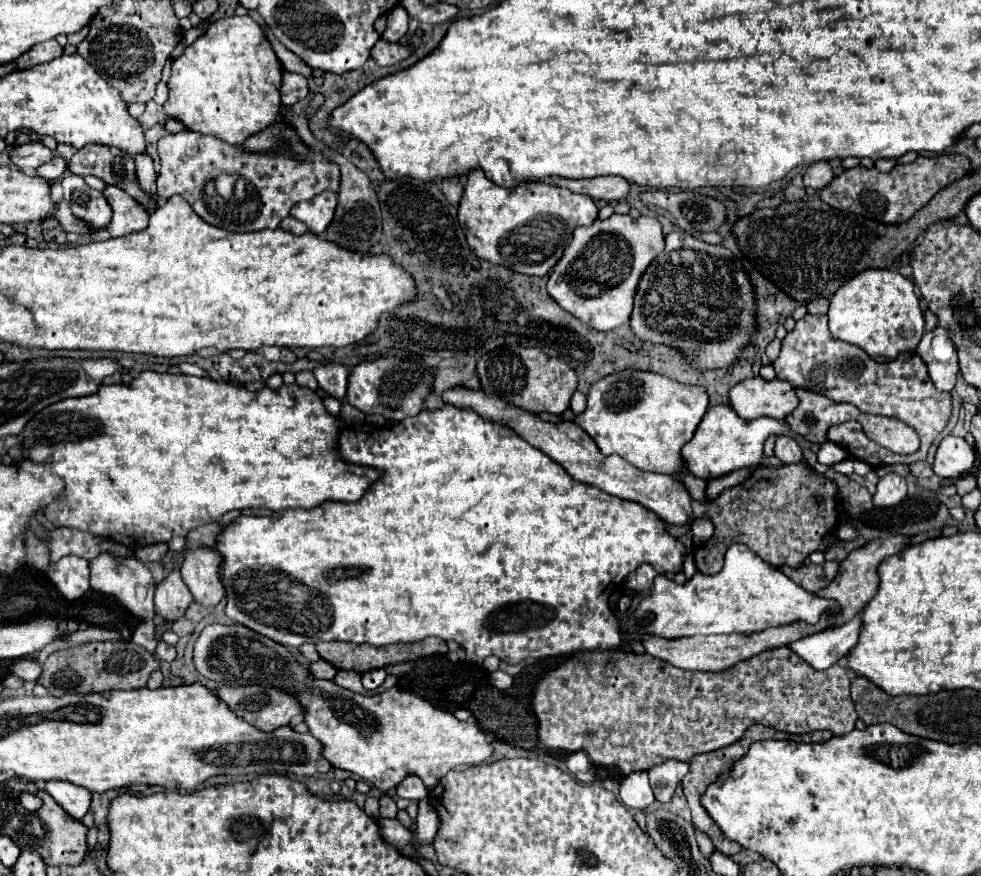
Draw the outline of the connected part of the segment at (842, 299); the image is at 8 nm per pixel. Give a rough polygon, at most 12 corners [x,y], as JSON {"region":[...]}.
{"region":[[860,272],[829,301],[830,332],[878,362],[924,334],[914,282]]}

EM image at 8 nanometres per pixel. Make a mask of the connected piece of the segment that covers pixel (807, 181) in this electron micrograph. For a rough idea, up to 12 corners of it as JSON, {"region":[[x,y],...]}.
{"region":[[826,162],[812,164],[804,174],[804,188],[822,190],[832,180]]}

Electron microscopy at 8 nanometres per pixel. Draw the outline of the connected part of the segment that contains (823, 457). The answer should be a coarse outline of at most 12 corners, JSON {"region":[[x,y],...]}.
{"region":[[828,441],[820,446],[817,460],[833,466],[847,454],[838,444]]}

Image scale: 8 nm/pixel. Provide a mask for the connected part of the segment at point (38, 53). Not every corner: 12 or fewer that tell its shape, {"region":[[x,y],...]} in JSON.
{"region":[[56,40],[32,46],[16,60],[18,68],[32,68],[62,54]]}

